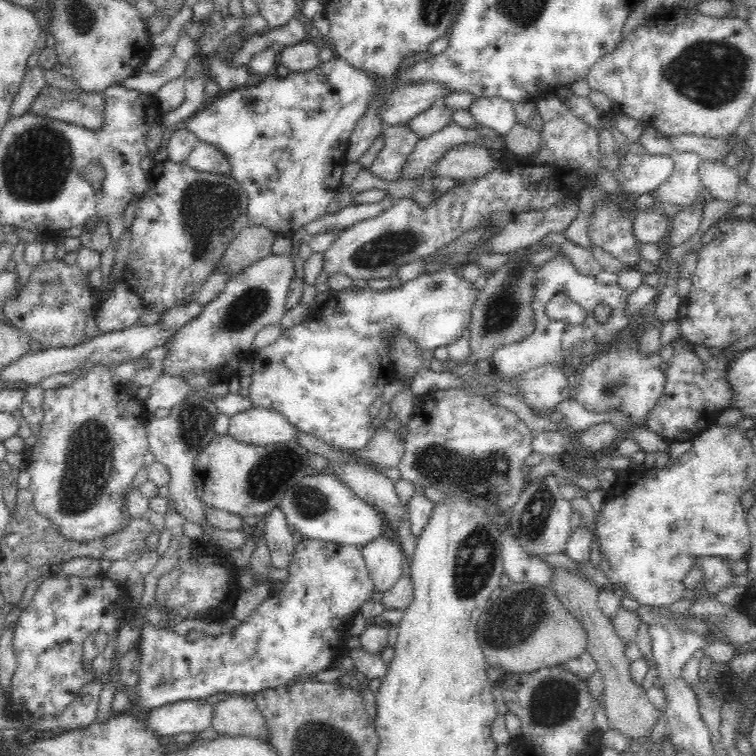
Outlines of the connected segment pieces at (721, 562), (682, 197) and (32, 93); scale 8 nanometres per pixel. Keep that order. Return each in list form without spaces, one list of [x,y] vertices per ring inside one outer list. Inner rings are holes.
[[[698,557],[696,564],[703,570],[703,580],[706,583],[706,586],[701,591],[717,595],[723,589],[734,585],[734,581],[732,580],[734,575],[730,566],[731,562],[731,560],[722,557]]]
[[[683,151],[670,152],[670,156],[674,162],[671,176],[648,194],[655,198],[654,203],[672,203],[682,210],[702,200],[703,185],[698,173],[701,159],[694,153]]]
[[[38,64],[27,68],[11,106],[11,118],[23,116],[27,109],[30,109],[32,100],[38,96],[38,92],[47,84],[43,70],[44,68]]]

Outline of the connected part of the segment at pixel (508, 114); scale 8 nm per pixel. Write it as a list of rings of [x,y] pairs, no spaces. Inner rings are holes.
[[[498,97],[475,98],[468,107],[478,126],[506,135],[517,124],[514,103]]]

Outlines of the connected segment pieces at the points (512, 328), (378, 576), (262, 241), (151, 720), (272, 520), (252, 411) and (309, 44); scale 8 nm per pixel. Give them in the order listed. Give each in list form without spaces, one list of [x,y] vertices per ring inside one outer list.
[[[528,250],[512,253],[512,258],[494,271],[485,280],[484,286],[477,291],[467,331],[471,344],[468,364],[475,364],[484,358],[489,359],[494,350],[520,342],[535,331],[535,314],[531,304],[537,283],[535,276],[540,267],[527,260],[530,254],[532,253]]]
[[[391,535],[376,536],[360,547],[375,591],[386,593],[402,576],[405,555],[399,541]]]
[[[251,224],[242,228],[229,244],[218,268],[220,271],[226,270],[232,276],[238,274],[254,262],[271,255],[274,237],[270,229],[260,225]]]
[[[205,699],[181,700],[147,711],[144,721],[158,737],[198,734],[212,728],[213,706]]]
[[[280,507],[273,508],[262,518],[261,535],[268,547],[270,565],[280,570],[288,570],[295,553],[295,542],[288,531],[286,517]]]
[[[252,407],[229,418],[227,433],[238,442],[254,446],[297,442],[297,428],[275,410]]]
[[[311,40],[281,47],[278,55],[278,64],[286,66],[290,73],[312,70],[319,64],[318,47]]]

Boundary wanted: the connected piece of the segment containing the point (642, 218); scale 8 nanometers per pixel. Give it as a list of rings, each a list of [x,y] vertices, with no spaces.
[[[655,209],[637,212],[632,218],[632,233],[638,242],[657,244],[668,234],[670,219]]]

